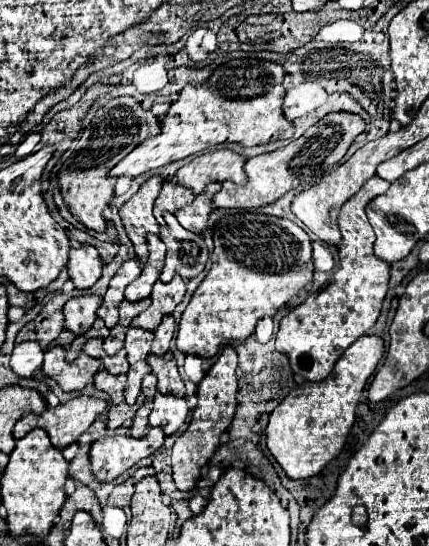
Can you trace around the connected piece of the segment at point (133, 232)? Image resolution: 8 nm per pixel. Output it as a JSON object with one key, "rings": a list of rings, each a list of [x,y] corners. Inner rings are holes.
{"rings":[[[153,175],[119,211],[127,237],[131,239],[137,259],[141,263],[147,261],[147,253],[149,253],[145,237],[149,233],[155,233],[155,235],[159,233],[159,223],[153,217],[153,203],[161,191],[161,185],[163,185],[163,179],[159,175]]]}

